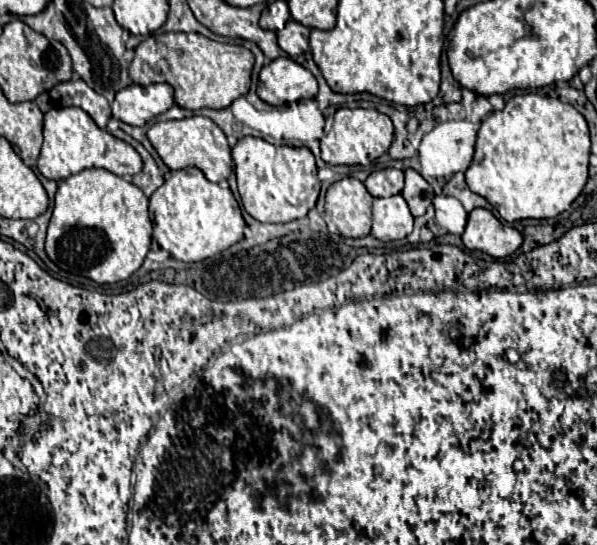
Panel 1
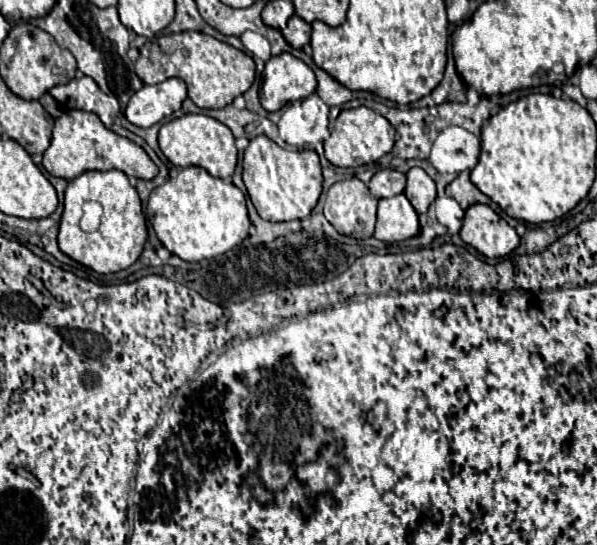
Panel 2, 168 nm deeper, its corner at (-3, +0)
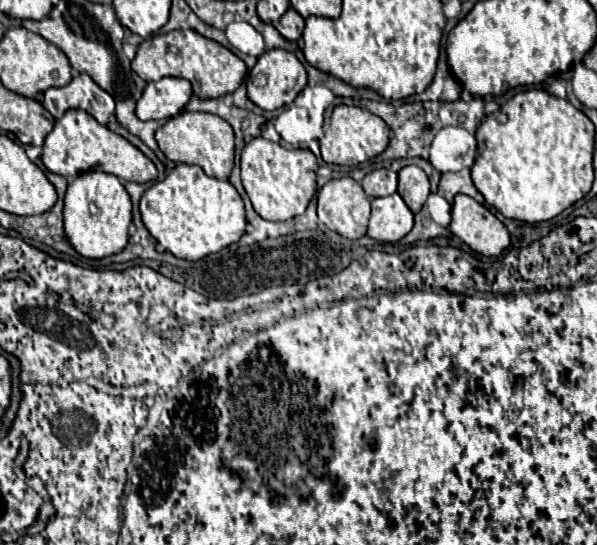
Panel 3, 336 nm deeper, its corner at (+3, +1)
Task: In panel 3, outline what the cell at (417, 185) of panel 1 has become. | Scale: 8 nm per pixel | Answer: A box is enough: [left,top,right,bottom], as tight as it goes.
[398,165,430,213]

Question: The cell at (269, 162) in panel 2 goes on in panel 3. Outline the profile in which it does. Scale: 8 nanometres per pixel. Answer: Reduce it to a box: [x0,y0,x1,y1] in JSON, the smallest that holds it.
[240,137,316,221]

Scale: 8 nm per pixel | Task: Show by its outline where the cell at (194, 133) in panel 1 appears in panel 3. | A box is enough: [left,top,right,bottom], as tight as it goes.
[156,111,234,179]

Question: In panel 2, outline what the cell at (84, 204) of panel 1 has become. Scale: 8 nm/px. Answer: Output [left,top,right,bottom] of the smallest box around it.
[58,170,148,274]

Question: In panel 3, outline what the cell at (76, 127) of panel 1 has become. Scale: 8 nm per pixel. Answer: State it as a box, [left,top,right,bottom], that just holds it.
[42,109,158,183]

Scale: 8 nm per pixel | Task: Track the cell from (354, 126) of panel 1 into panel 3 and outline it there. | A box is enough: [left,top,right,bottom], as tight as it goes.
[320,105,390,165]

